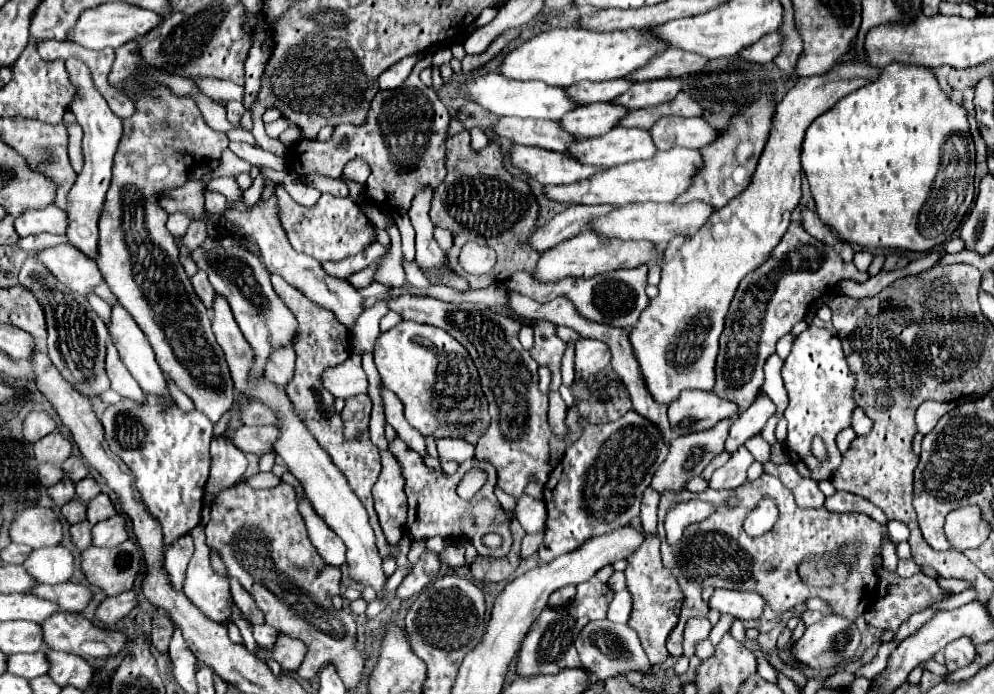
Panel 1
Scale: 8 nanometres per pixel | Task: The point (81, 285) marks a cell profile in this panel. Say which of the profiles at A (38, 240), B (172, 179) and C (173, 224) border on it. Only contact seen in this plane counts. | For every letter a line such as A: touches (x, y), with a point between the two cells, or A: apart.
A: touches (51, 246)
B: touches (100, 270)
C: apart

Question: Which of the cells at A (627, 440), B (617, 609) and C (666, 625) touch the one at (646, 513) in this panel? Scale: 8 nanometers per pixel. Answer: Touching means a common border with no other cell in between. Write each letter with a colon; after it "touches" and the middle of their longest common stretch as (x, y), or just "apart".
A: touches (641, 501)
B: apart
C: touches (649, 533)

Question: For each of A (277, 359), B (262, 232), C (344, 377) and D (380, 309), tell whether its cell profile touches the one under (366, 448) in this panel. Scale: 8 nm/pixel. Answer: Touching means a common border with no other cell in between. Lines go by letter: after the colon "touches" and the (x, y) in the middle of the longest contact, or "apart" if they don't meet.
A: touches (294, 367)
B: touches (311, 300)
C: touches (327, 368)
D: touches (348, 340)

